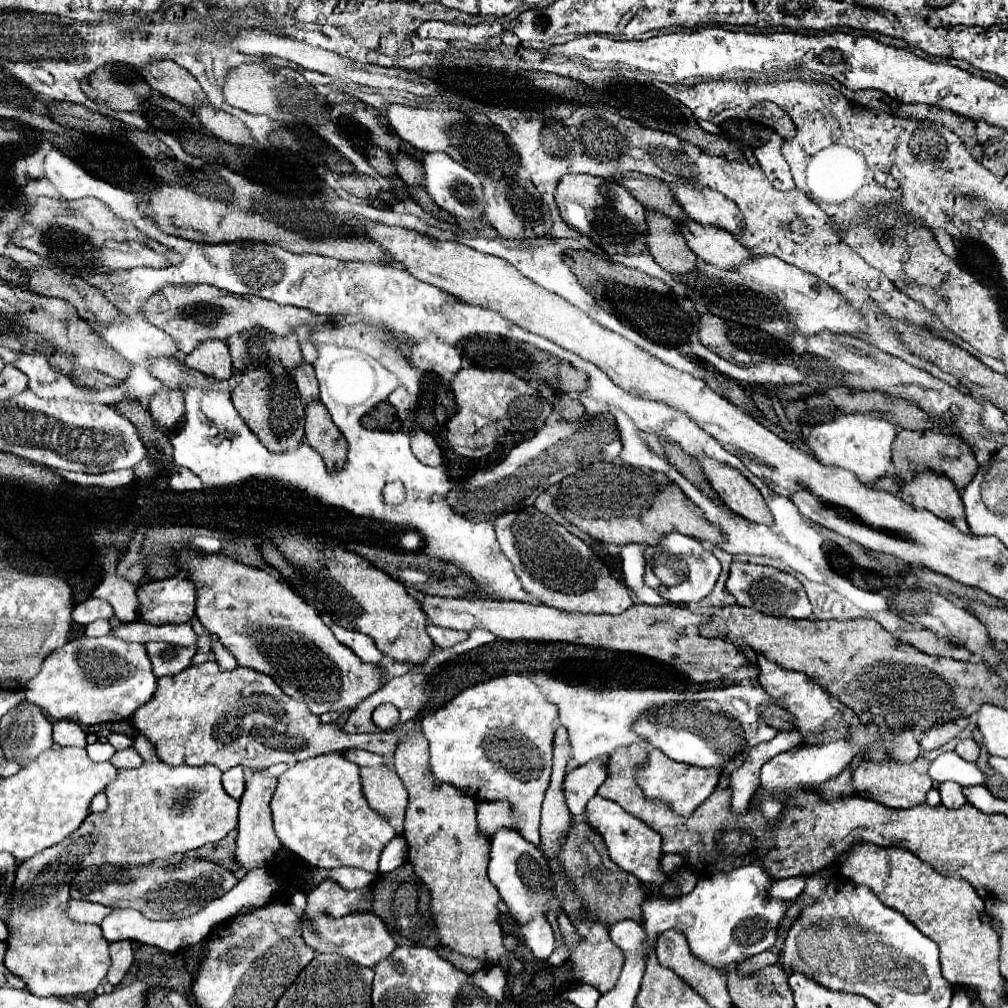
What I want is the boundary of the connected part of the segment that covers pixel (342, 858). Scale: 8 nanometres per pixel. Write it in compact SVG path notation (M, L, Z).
M339 752L313 756L309 760L297 762L291 768L287 768L279 776L279 784L277 784L273 800L271 800L271 810L273 810L275 832L277 832L281 844L307 864L321 866L325 870L353 866L353 868L361 868L367 872L377 872L379 856L381 856L383 848L395 838L393 826L383 816L377 816L377 812L373 812L373 808L369 808L369 804L363 796L361 780L359 780L359 766L345 760Z

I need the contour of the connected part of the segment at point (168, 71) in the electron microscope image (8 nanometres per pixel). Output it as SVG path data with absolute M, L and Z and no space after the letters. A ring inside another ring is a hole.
M173 60L153 62L153 64L145 66L141 72L143 72L147 84L153 90L161 92L163 96L173 98L175 102L179 102L187 108L195 108L197 102L205 104L205 94L199 86L199 82Z

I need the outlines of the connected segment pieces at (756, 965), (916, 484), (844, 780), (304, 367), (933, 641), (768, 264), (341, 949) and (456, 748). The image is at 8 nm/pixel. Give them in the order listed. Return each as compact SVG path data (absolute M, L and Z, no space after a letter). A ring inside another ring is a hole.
M767 950L767 952L755 954L755 956L751 956L751 958L743 960L743 962L739 962L739 964L737 964L737 972L741 972L741 976L749 976L749 974L753 974L753 972L757 972L757 970L769 966L769 964L775 964L777 960L779 960L779 954Z
M921 470L911 482L903 484L901 498L907 504L913 504L913 508L925 508L935 516L949 520L959 532L969 532L959 490L947 476Z
M845 768L837 780L829 780L829 784L821 784L817 792L825 792L825 796L853 796L853 776L851 768Z
M301 362L301 366L295 372L295 384L305 402L313 402L315 398L319 398L319 386L317 386L317 378L311 364Z
M917 628L917 630L907 630L903 634L899 634L897 640L903 640L903 644L911 644L917 650L925 652L925 654L933 654L933 656L945 656L945 658L955 658L955 660L971 660L971 652L967 652L965 648L959 648L955 644L951 644L949 640L941 640L935 638L933 632L925 630L925 628Z
M755 256L749 264L737 270L719 270L711 264L699 262L697 268L691 274L681 276L681 280L691 292L689 298L701 306L707 306L711 314L743 326L761 328L773 336L787 336L789 332L813 336L823 330L851 336L861 336L867 332L865 316L853 310L835 288L829 288L829 284L821 278L801 272L775 256Z
M295 892L291 896L291 904L297 908L297 912L301 914L303 920L303 940L307 946L311 946L317 952L337 952L361 966L369 966L373 968L377 962L385 960L393 950L395 950L395 940L389 934L387 926L383 924L383 920L371 912L357 912L351 916L343 916L343 918L331 918L327 914L317 914L315 918L307 918L305 916L307 895L303 892Z
M499 676L489 682L465 688L443 708L433 710L421 720L423 734L431 748L431 772L437 782L447 782L461 788L475 800L505 800L511 804L519 820L519 832L525 840L539 846L539 814L545 790L551 776L553 732L557 726L557 708L545 700L537 686L521 676Z

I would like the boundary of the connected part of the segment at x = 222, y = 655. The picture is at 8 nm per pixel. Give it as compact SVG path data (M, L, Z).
M217 638L211 640L211 654L213 654L213 658L215 658L215 662L219 664L221 670L233 670L233 668L237 668L235 656L233 656L233 654L229 652L229 648L225 648L225 646L221 644L221 640L217 640Z

